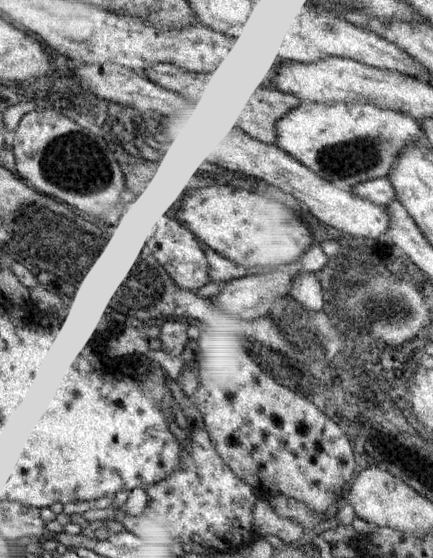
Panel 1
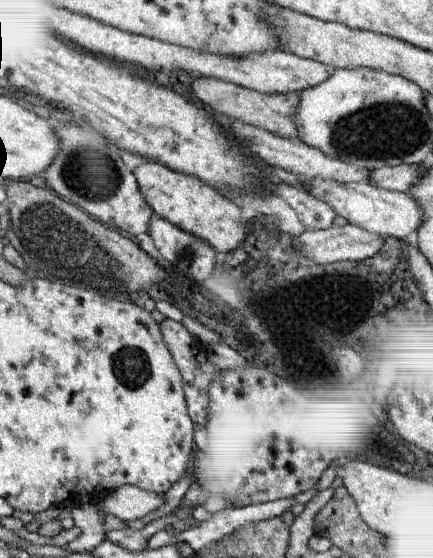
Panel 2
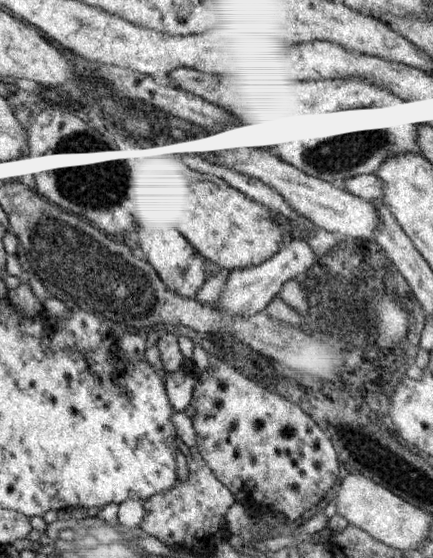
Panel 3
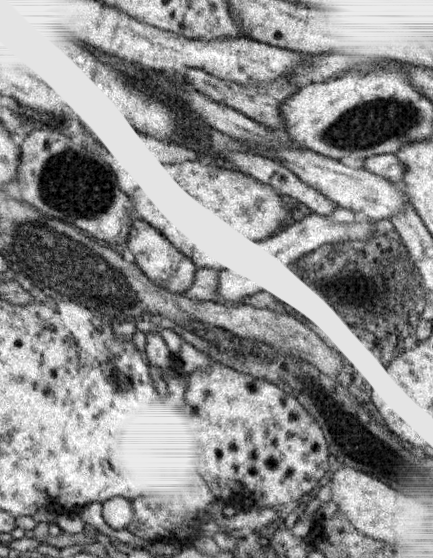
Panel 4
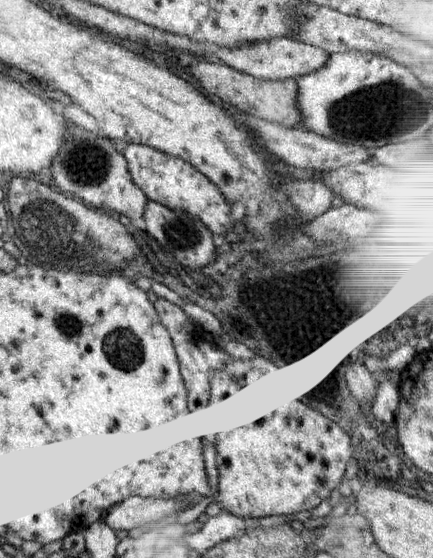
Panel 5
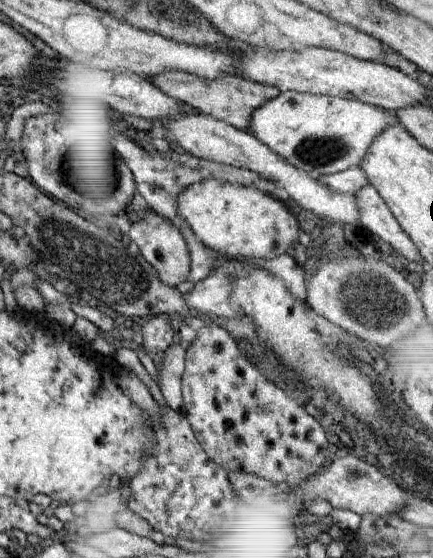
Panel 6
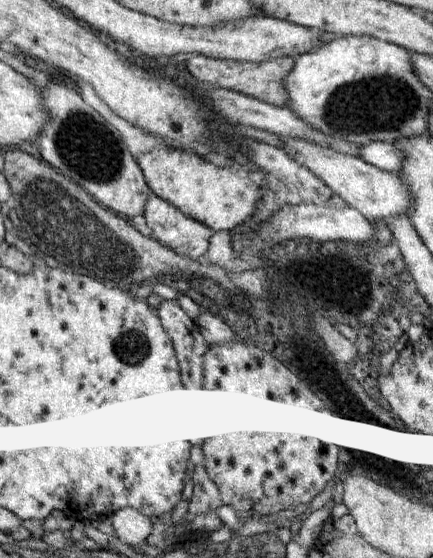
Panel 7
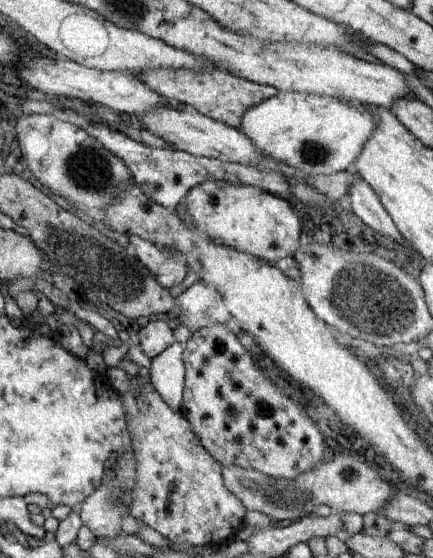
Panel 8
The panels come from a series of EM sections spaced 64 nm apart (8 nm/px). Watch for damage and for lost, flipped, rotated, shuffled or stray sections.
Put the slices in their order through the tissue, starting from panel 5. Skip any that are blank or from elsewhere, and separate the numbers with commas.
5, 2, 7, 4, 3, 1, 6, 8

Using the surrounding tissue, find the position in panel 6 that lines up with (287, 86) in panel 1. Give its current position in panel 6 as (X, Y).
(271, 77)

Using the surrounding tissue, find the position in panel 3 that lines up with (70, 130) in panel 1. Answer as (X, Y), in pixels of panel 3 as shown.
(80, 131)

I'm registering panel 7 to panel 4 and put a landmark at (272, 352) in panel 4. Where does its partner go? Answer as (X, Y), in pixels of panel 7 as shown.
(278, 327)

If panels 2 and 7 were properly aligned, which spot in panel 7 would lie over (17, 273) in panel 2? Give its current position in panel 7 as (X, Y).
(17, 254)

